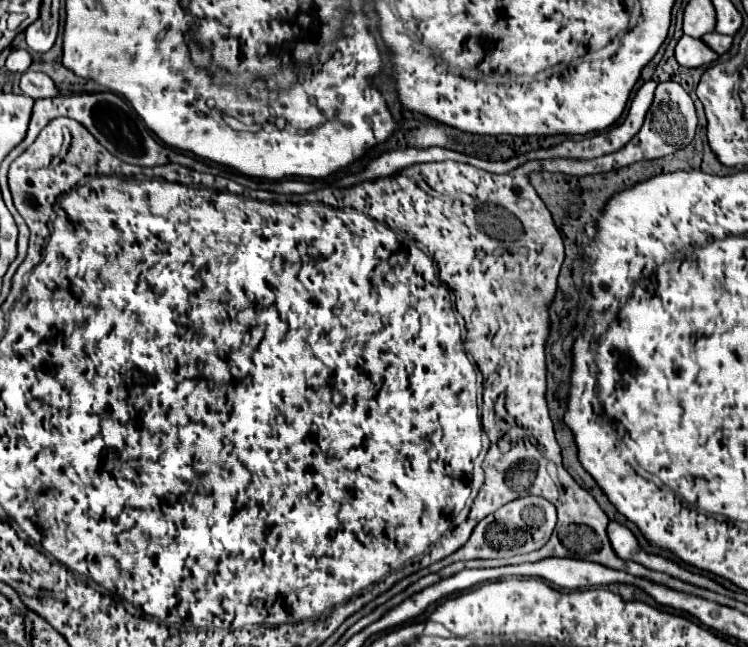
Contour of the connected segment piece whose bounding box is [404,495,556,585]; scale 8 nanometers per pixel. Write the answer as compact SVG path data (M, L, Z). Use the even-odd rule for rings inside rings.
M530 495L522 497L522 499L514 499L514 501L506 503L504 507L500 507L498 511L494 511L492 515L484 517L476 525L476 529L472 531L468 543L464 547L460 547L456 553L452 553L450 557L430 565L428 569L416 571L414 575L406 577L404 581L410 581L410 585L412 585L418 579L422 579L424 575L438 573L444 567L448 567L448 565L452 565L454 561L460 561L460 559L492 559L492 557L514 557L514 555L520 555L520 553L530 553L530 551L540 549L542 545L548 543L548 537L552 535L554 527L556 527L556 507L552 507L552 503L548 503L542 497L530 497ZM536 529L540 529L540 541L534 537Z

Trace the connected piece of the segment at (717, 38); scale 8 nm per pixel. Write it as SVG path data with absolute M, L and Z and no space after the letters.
M716 31L706 33L706 35L702 37L702 41L704 41L704 43L706 43L710 49L714 49L718 55L726 53L726 51L730 49L730 45L732 45L732 37L722 35L722 33L716 33Z

